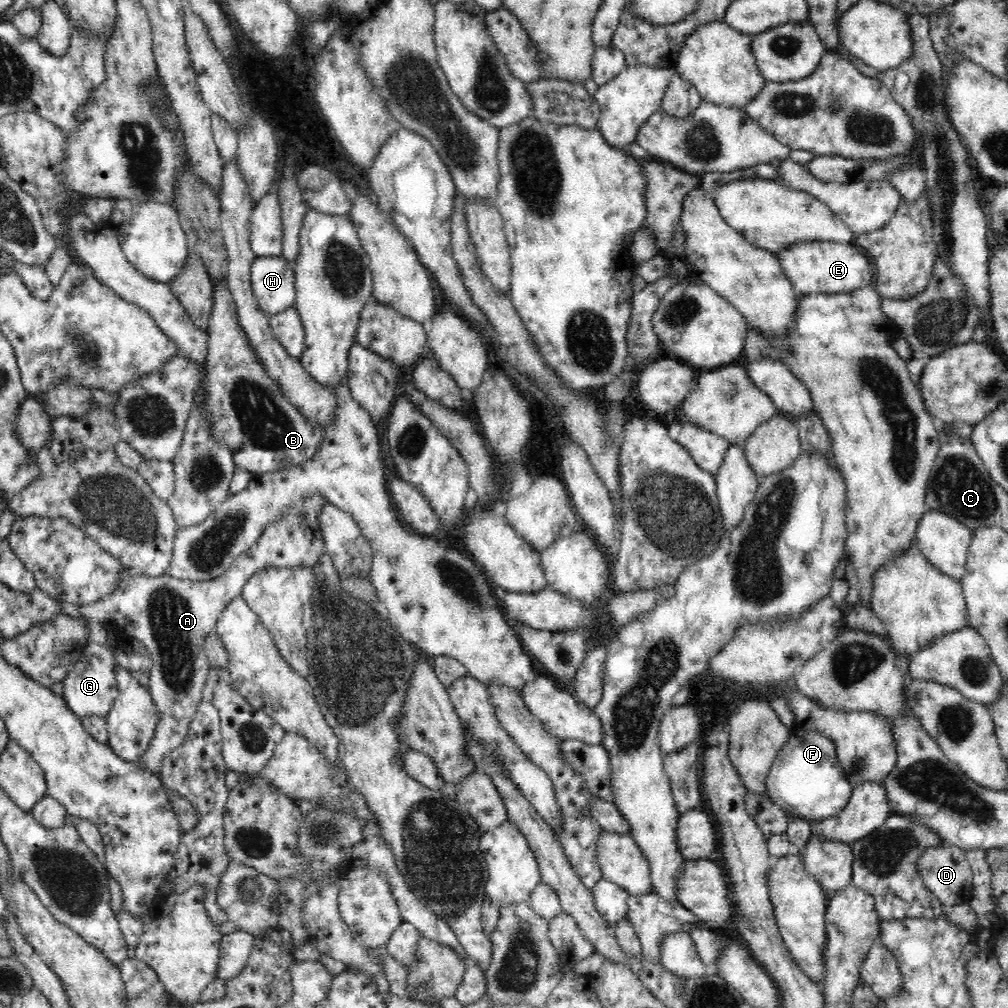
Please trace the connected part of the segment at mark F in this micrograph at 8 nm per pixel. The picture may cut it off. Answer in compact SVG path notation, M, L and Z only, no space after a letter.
M794 728L774 760L766 780L767 795L782 810L800 818L818 821L835 818L846 806L853 786L838 762L834 741L819 732Z

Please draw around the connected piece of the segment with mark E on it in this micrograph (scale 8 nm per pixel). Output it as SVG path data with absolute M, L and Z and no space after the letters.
M796 241L792 246L778 251L775 255L780 261L784 274L793 283L796 294L852 292L857 288L875 284L873 263L858 246L851 242L840 244L830 241Z

